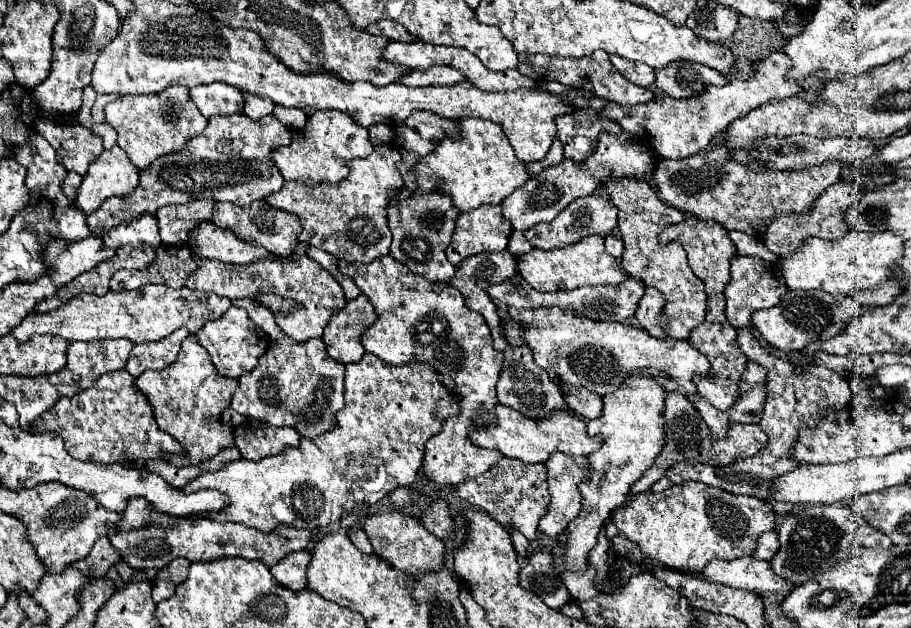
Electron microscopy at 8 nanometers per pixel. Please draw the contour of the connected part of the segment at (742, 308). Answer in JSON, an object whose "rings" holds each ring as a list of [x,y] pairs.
{"rings":[[[734,257],[730,263],[732,263],[730,267],[732,279],[724,289],[726,319],[732,327],[742,329],[742,327],[750,327],[754,311],[774,307],[776,303],[780,303],[780,297],[788,291],[788,287],[784,283],[784,277],[778,273],[778,267],[760,257]]]}

